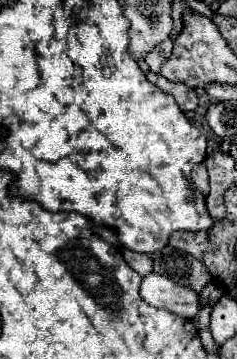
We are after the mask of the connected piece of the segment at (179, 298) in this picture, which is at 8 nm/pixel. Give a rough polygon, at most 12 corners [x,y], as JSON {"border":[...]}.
{"border":[[155,272],[141,280],[147,304],[189,320],[199,296]]}

